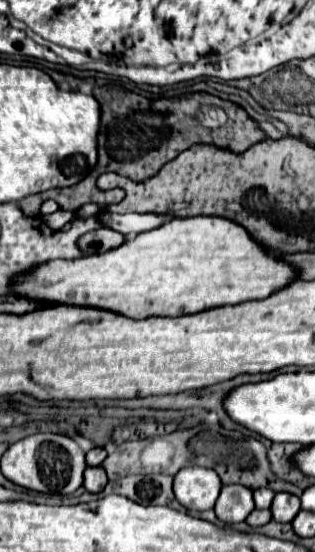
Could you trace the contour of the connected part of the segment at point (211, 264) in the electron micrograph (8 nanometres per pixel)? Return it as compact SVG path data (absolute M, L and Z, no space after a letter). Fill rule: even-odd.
M198 215L184 219L174 217L162 227L136 235L134 239L128 239L128 243L122 243L118 249L110 249L106 253L88 255L78 261L54 259L50 263L44 263L44 267L38 267L38 271L34 271L34 279L26 279L26 283L18 287L18 293L30 299L46 299L54 305L82 303L106 307L108 311L118 311L130 315L132 319L146 319L150 315L186 315L210 307L266 299L272 293L284 289L288 283L294 283L296 279L298 269L294 265L290 267L288 261L270 253L238 223L222 217Z

